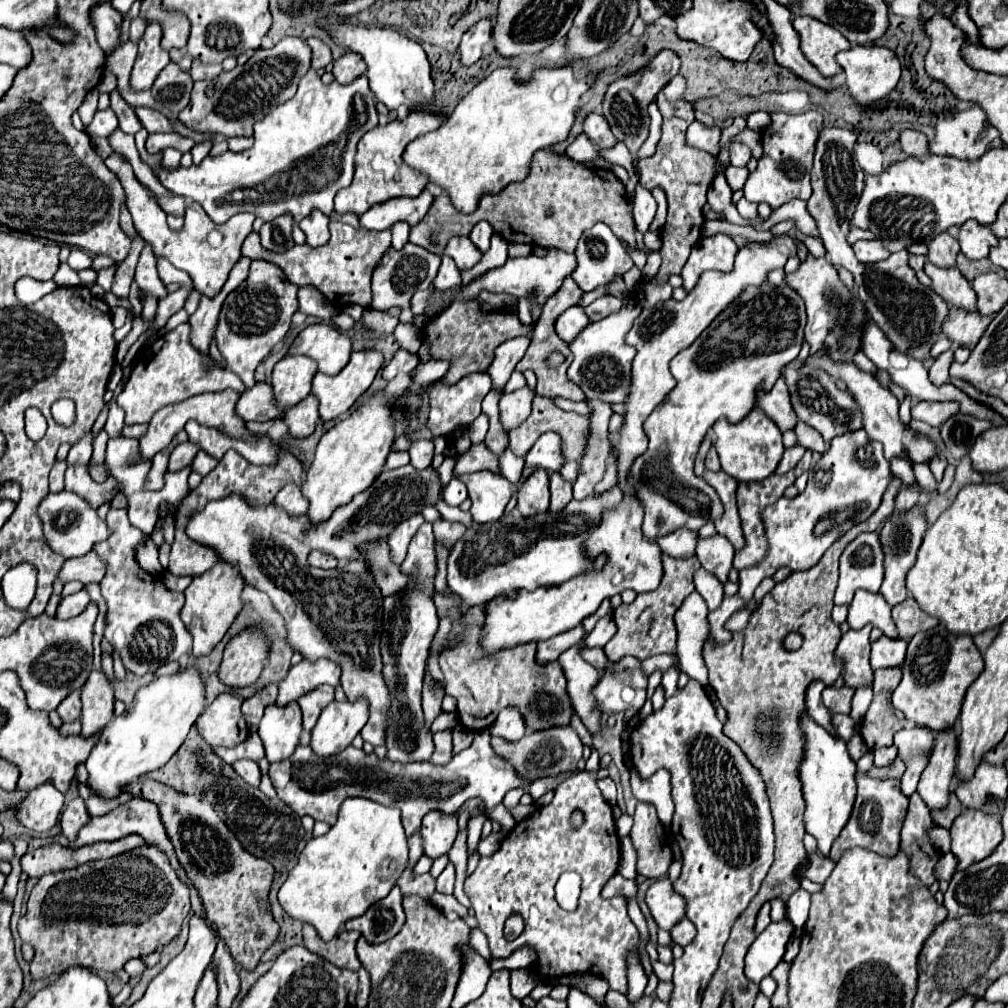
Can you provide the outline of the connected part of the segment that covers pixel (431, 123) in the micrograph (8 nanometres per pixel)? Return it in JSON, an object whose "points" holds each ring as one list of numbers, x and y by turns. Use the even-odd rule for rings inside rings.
{"points":[[412,110,408,114,408,118,404,118,404,120,394,120,394,122,388,122,386,126,376,126,374,130,366,132,366,136,362,136,362,140,358,142,354,180,348,188,344,188,336,194,334,210,338,214,354,212,360,216,366,210,370,210,374,204,382,204,390,198,418,196,424,190,428,178,424,174,412,170,410,166,406,166,402,160,402,152,408,146,408,142,416,140,418,134,426,134,426,132,436,130,442,124,442,120,444,118,440,114,430,114,424,110]]}

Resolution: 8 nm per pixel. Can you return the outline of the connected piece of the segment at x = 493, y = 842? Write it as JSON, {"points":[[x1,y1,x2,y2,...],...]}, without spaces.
{"points":[[490,834,488,838,482,838,478,844,478,852,480,856,490,856,494,850,498,850,500,846,500,838,496,834]]}

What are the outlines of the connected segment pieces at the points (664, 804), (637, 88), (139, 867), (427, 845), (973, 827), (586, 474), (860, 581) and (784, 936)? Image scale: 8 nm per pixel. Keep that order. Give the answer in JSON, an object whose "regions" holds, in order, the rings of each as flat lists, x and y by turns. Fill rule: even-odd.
{"regions":[[[632,770,632,792,638,800,650,802,658,810,658,818,664,826,670,824,674,814,674,802,672,802,672,788,670,788,670,772,658,770,648,780,642,780,636,770]],[[660,50,644,68,640,68,634,74,620,76,614,82,610,82,606,96,604,96,604,116,612,128,612,134,616,140,622,140,632,154,640,150,644,140,648,138,648,126,650,126,650,116,648,116,648,104,656,98,656,94,662,90,664,84,668,84,680,70,680,58,672,50]],[[146,844,110,860,42,876,30,892,28,912,20,918,18,932,24,942,34,946,30,972,36,980,74,966,116,972,130,958,144,958,178,936,188,912,186,886,174,874,166,854],[74,932,78,940,74,940]],[[432,810,422,820,422,838,424,838,424,854,430,858,438,858,446,854,458,832,458,814,446,814,440,810]],[[966,810,954,820,950,834,952,854,958,860,956,870,966,870,966,866,988,858,1002,842,1000,816]],[[588,400,592,406,590,432,586,436,586,448,580,458,580,472,574,482,574,498,582,500,594,492,594,486,602,480,606,470,606,460,612,456,612,442,608,438,608,422,612,418,610,404]],[[878,532,860,534,846,546,840,556,840,580,834,602,850,604,858,588,878,592,882,580,884,566]],[[772,922,748,948,744,974,750,982,760,982,766,978,782,960,786,952,786,942,790,940,794,928,784,922]]]}

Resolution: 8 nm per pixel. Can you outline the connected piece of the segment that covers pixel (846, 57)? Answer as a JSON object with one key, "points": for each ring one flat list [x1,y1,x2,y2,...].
{"points":[[874,44,872,46,852,46,850,50,840,52,836,56,836,60,846,72,848,92,862,106,874,104,874,102,882,100,884,96,888,96,900,80,900,60,898,60,896,52,890,48,882,48,882,46,874,46]]}

